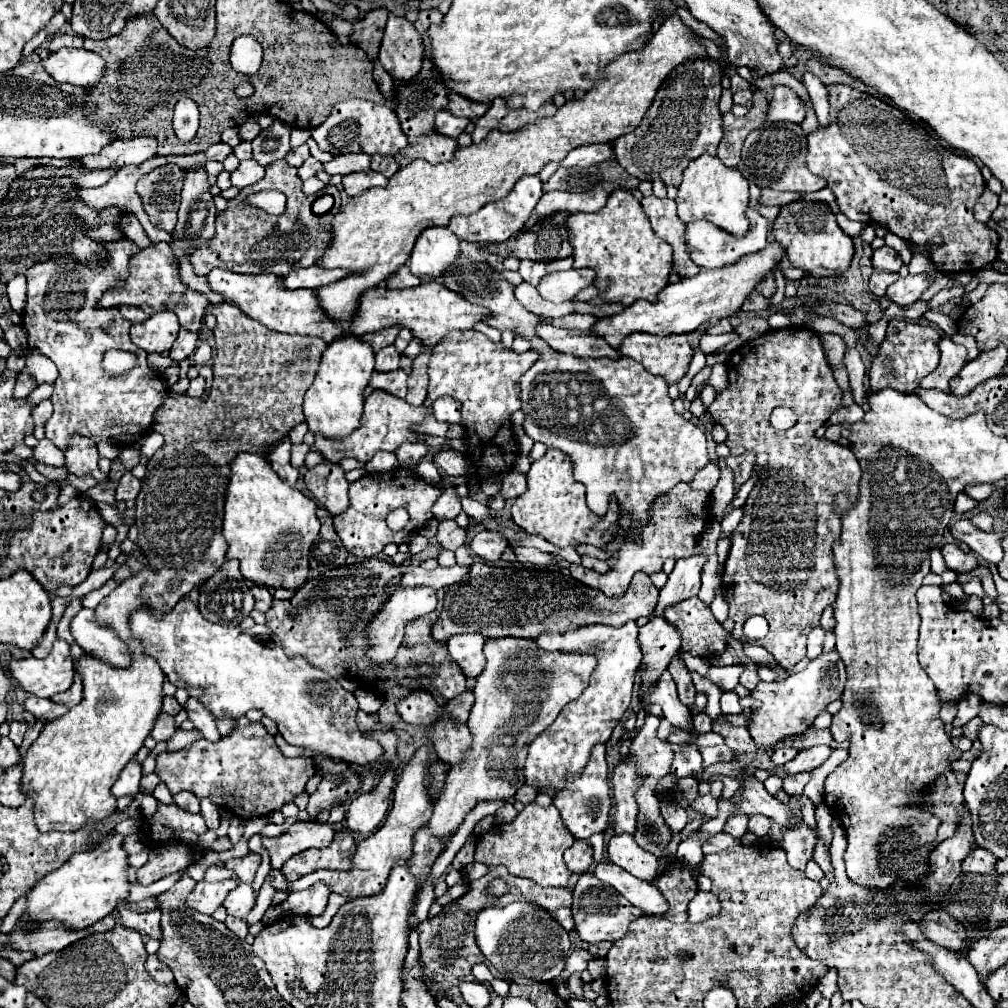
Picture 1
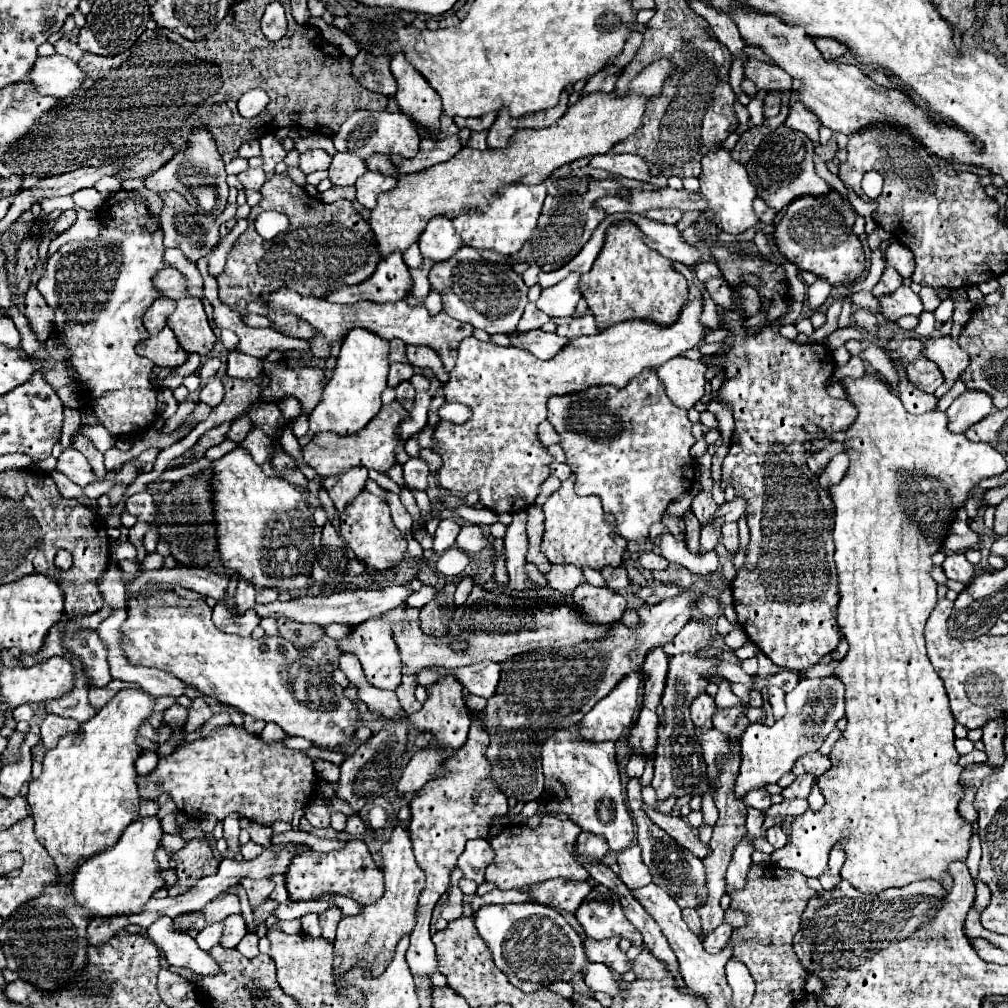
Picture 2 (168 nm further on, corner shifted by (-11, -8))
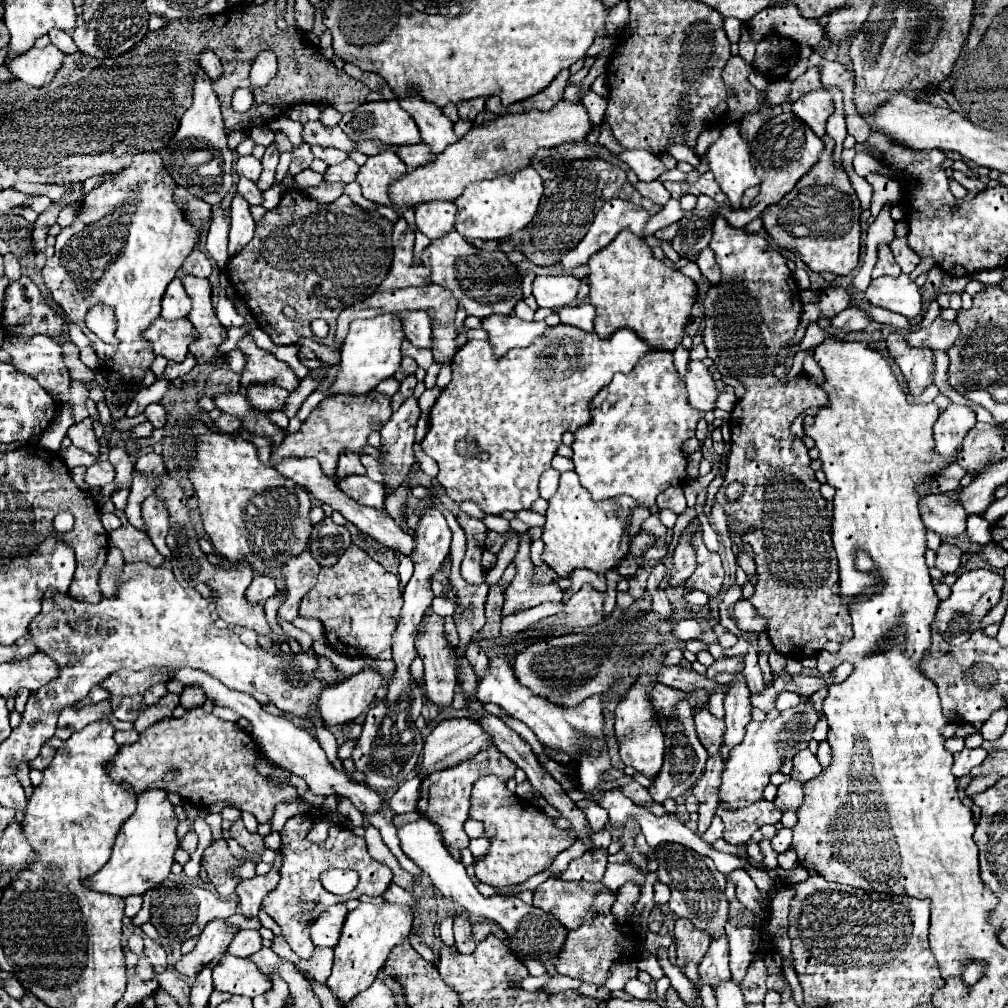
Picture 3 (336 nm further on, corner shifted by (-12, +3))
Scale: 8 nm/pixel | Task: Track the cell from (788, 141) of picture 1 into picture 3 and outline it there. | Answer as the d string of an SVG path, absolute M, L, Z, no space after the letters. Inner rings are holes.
M785 110L783 114L767 120L767 124L763 124L763 128L759 130L757 138L751 142L751 162L753 166L767 166L765 168L757 168L759 178L761 178L761 194L753 200L751 210L731 210L729 202L723 204L723 218L733 226L733 228L743 228L745 224L749 224L753 218L757 218L767 206L779 202L787 192L791 192L791 188L795 188L795 184L819 162L819 154L823 152L825 144L821 138L815 136L815 132L811 132L811 128L807 128L807 124L803 120L799 120L791 110Z

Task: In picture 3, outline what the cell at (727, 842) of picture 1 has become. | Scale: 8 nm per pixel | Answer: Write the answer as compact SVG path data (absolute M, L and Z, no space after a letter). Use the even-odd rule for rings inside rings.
M635 780L629 782L629 784L625 784L625 786L621 786L621 790L623 790L631 800L635 800L637 804L649 804L649 802L653 802L649 790L643 788L641 784L637 784Z

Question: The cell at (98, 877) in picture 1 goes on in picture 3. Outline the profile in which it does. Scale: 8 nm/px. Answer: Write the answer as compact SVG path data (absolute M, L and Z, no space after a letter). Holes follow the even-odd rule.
M147 790L143 794L137 794L137 810L119 830L109 862L93 876L87 876L83 880L83 886L127 898L133 894L145 894L147 890L167 880L167 876L171 874L173 852L179 846L179 840L175 836L177 822L179 820L173 814L173 804L167 800L165 790Z

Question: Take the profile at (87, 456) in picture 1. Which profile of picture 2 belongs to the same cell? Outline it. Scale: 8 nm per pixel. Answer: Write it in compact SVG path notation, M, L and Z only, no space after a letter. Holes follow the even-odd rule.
M76 435L76 437L72 439L72 447L78 449L78 451L90 461L92 471L94 471L100 479L106 475L106 469L104 469L104 457L102 457L102 453L92 445L92 441L90 441L88 437Z

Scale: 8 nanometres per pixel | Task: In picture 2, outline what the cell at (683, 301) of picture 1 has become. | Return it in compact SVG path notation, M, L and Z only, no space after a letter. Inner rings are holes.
M692 299L686 303L672 327L660 327L652 321L622 321L598 335L570 339L566 347L548 361L534 359L534 355L516 347L498 347L494 343L482 343L474 337L466 337L458 347L458 361L450 371L450 381L444 385L444 395L448 403L468 405L472 417L462 425L442 419L434 429L432 451L442 457L442 467L438 469L438 485L460 497L476 491L480 495L480 503L494 513L516 513L528 509L530 505L534 505L534 499L540 493L540 485L548 479L550 465L554 463L548 449L538 441L538 425L546 419L546 401L552 395L572 395L594 385L614 385L622 389L636 375L640 375L642 369L660 367L668 359L692 347L698 347L706 333L706 329L700 325L700 315L702 301Z

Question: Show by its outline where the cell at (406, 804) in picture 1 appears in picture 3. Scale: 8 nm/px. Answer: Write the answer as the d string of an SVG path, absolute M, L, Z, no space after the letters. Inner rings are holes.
M383 900L381 904L361 904L357 910L349 912L341 930L341 938L335 946L333 972L327 980L327 986L341 1004L347 1004L375 980L391 948L409 936L411 926L413 926L413 908L407 904L391 904Z

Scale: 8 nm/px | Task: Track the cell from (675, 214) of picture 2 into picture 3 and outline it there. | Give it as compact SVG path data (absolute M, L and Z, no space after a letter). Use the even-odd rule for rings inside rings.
M653 182L653 184L635 184L637 192L645 198L651 198L655 204L659 206L665 206L669 200L671 200L671 194L663 188L661 182Z

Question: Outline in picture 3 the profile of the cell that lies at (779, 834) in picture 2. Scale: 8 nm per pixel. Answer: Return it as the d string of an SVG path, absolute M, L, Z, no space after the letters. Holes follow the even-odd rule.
M779 828L777 834L771 840L771 846L775 852L785 852L791 846L791 830L789 828Z

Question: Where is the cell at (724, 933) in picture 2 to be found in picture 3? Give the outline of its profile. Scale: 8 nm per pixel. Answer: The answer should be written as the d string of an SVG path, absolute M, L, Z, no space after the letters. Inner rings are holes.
M723 932L717 940L711 942L705 958L699 964L699 976L703 984L717 984L721 980L729 980L729 940L727 934Z

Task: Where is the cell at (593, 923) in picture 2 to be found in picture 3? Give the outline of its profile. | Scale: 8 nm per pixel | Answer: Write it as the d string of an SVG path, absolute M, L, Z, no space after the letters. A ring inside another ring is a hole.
M549 878L533 892L533 906L551 912L567 930L575 930L595 918L593 900L605 890L607 886L601 882L563 882Z

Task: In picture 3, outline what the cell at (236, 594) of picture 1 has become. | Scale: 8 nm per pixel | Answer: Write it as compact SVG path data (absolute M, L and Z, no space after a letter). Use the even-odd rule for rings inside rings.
M235 626L233 632L239 634L241 640L243 640L247 646L255 646L255 644L257 644L257 634L255 634L255 630L251 630L251 628L243 628L243 626Z

